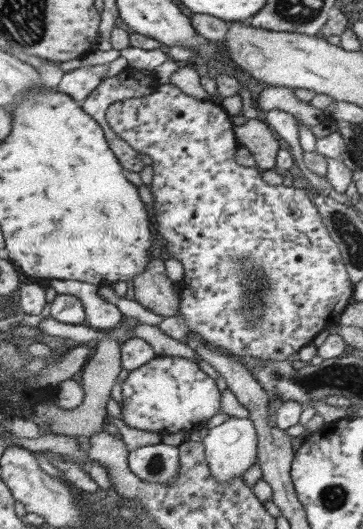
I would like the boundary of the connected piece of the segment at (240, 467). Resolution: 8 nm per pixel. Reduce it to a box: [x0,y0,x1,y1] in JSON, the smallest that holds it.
[203,417,260,483]

